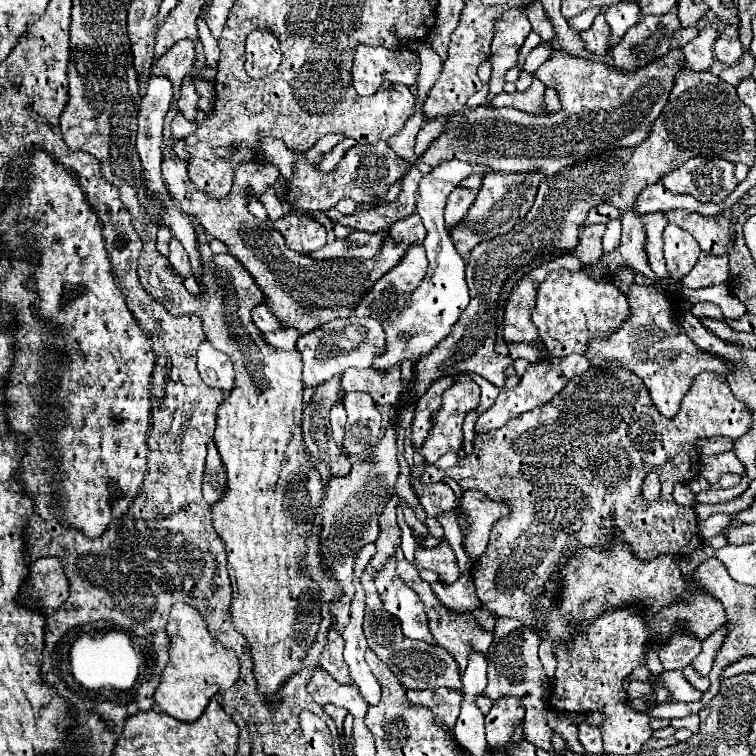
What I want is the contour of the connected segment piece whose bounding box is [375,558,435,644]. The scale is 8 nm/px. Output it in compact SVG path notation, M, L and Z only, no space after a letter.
M391 558L385 564L385 568L377 572L375 584L377 584L377 590L379 590L379 596L383 600L385 610L399 620L403 634L407 638L433 644L435 640L427 628L427 616L423 610L423 602L411 590L411 586L407 586L397 576L395 558Z

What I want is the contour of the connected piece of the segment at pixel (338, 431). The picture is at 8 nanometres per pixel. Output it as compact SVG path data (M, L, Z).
M337 400L337 404L331 408L331 430L339 446L343 444L343 428L345 428L345 408L343 408L343 402Z

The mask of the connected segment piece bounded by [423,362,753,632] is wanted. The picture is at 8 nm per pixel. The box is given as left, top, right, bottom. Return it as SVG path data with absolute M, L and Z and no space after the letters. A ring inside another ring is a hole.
M605 362L603 366L595 366L591 364L589 366L589 372L585 372L583 376L575 376L575 380L571 380L571 384L567 384L567 388L563 388L563 392L559 392L559 396L553 396L551 402L527 412L527 414L521 414L517 418L511 418L503 428L495 430L495 432L487 432L487 434L481 434L481 436L475 436L473 440L473 454L465 456L463 460L459 460L457 466L451 468L449 472L441 472L437 470L435 466L427 466L425 468L425 474L423 474L423 480L425 482L441 482L445 476L453 478L463 490L481 490L487 498L499 502L499 504L505 504L511 508L511 514L507 518L499 518L499 522L493 524L493 528L489 537L489 544L487 546L487 552L477 558L473 562L473 568L471 568L471 576L473 576L473 582L475 582L475 588L477 588L477 598L481 600L481 604L491 610L493 614L497 616L511 616L511 618L517 618L521 624L527 624L529 628L535 628L537 632L543 628L543 620L547 618L547 612L551 608L555 608L555 600L557 600L557 592L559 592L559 564L563 564L563 556L567 556L567 552L575 552L575 548L583 548L583 546L591 546L591 548L599 548L602 544L609 544L607 536L618 528L621 530L623 536L623 542L629 544L631 552L642 560L652 560L663 554L670 554L673 556L688 556L693 554L699 546L701 546L701 538L697 534L697 516L695 516L695 510L691 506L679 506L671 492L673 492L673 486L677 482L691 482L697 474L699 474L699 454L695 450L696 440L701 438L715 438L715 436L723 436L723 438L729 438L729 440L739 440L743 434L747 434L753 426L753 420L751 420L751 410L733 396L729 384L723 380L723 376L719 376L717 372L703 372L697 376L697 380L693 380L691 384L691 390L685 394L683 398L683 404L681 404L681 410L675 418L665 418L661 416L659 410L653 406L653 402L649 400L649 394L647 394L647 388L643 384L643 380L639 380L633 372L627 372L627 368L613 368L611 362ZM649 472L655 472L661 480L661 496L657 500L645 500L643 494L641 494L641 486L643 486L643 480Z

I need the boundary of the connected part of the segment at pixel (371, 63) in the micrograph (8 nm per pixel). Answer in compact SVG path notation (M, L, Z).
M357 46L357 52L355 52L355 64L353 64L353 86L357 90L359 96L371 96L377 92L377 88L381 86L383 80L389 80L389 82L395 82L395 84L405 84L405 86L413 86L417 82L417 76L419 76L419 56L405 48L405 46L397 46L395 50L393 48L383 48L383 46Z

